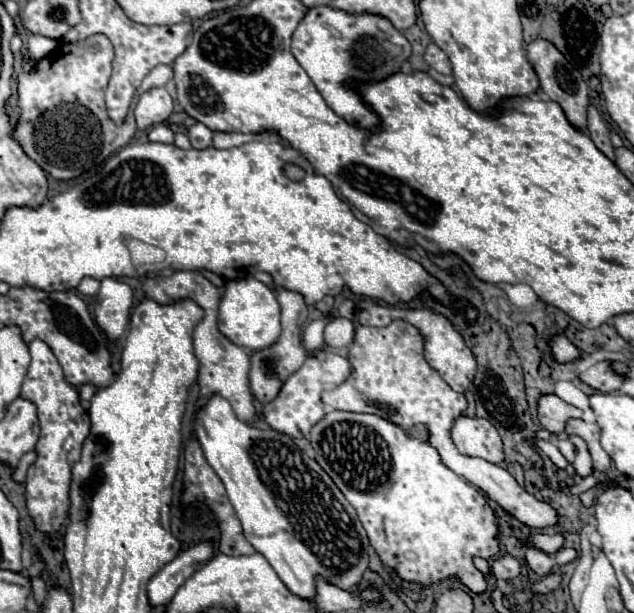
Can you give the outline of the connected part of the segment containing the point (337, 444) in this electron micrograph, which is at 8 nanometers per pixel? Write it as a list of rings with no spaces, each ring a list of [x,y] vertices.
[[[350,411],[326,413],[308,435],[312,449],[316,451],[316,461],[356,509],[358,519],[384,565],[392,567],[406,581],[432,585],[446,577],[458,577],[470,591],[482,593],[486,591],[486,581],[474,567],[472,557],[494,557],[500,553],[496,515],[472,483],[442,463],[438,451],[428,443],[428,437],[426,427],[422,425],[406,431],[378,415]]]

